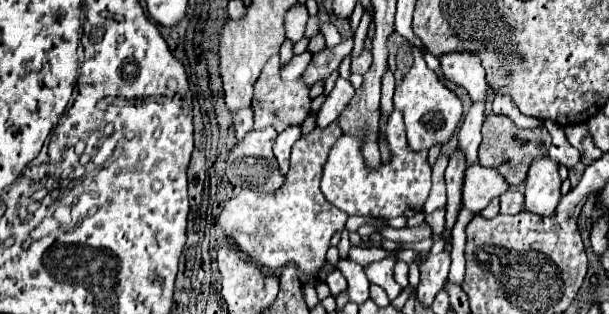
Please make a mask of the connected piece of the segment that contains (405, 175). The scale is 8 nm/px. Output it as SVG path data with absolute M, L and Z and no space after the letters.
M392 110L386 120L384 140L390 148L390 158L378 168L368 168L362 156L364 136L360 132L344 132L330 148L328 160L322 170L320 190L324 198L346 212L348 216L404 216L410 218L424 210L424 202L430 194L430 164L428 150L412 150L406 140L406 128L400 110Z

